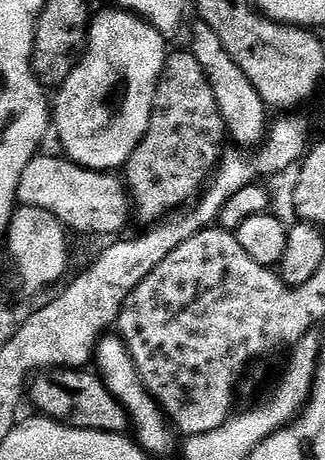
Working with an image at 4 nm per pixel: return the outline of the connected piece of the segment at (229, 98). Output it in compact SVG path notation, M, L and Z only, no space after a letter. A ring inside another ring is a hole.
M201 21L195 22L194 40L188 43L189 50L194 52L196 61L204 69L204 77L208 77L208 85L212 85L212 93L216 93L216 105L224 117L224 125L229 138L234 139L239 148L257 149L266 141L266 136L272 122L271 112L268 110L265 101L256 93L256 85L244 77L244 69L232 61L232 53L224 49L220 37L208 24Z

